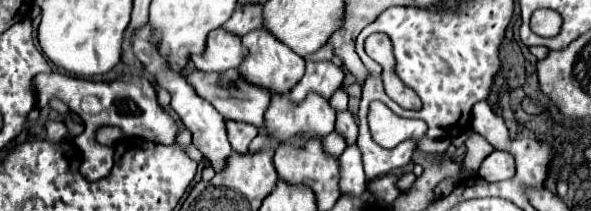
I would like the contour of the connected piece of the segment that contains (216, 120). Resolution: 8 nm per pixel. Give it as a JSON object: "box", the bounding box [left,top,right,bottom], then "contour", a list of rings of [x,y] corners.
{"box":[131,25,233,173],"contour":[[[145,25],[145,29],[141,29],[141,33],[137,33],[137,37],[133,37],[131,41],[135,55],[139,57],[139,61],[145,65],[145,69],[149,73],[155,75],[157,83],[161,87],[165,87],[171,93],[171,107],[175,109],[175,113],[181,117],[181,121],[185,123],[185,127],[193,133],[193,145],[203,153],[203,157],[211,163],[211,167],[215,169],[215,173],[219,173],[221,169],[225,169],[227,157],[233,153],[229,141],[227,141],[227,131],[225,131],[225,119],[215,111],[215,107],[201,99],[195,89],[191,85],[187,85],[185,77],[173,69],[169,69],[167,61],[163,61],[163,57],[157,53],[157,47],[153,45],[153,35],[151,35],[151,27]]]}

